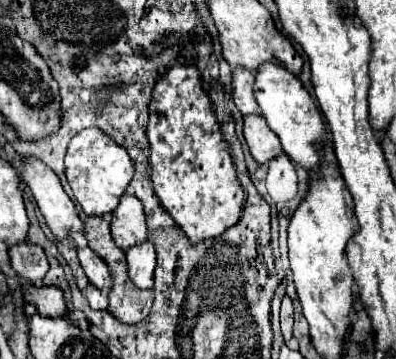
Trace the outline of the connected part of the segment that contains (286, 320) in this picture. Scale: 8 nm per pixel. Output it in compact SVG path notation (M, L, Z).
M285 295L283 297L283 305L281 305L281 331L283 331L285 341L291 339L291 327L293 327L293 303Z

